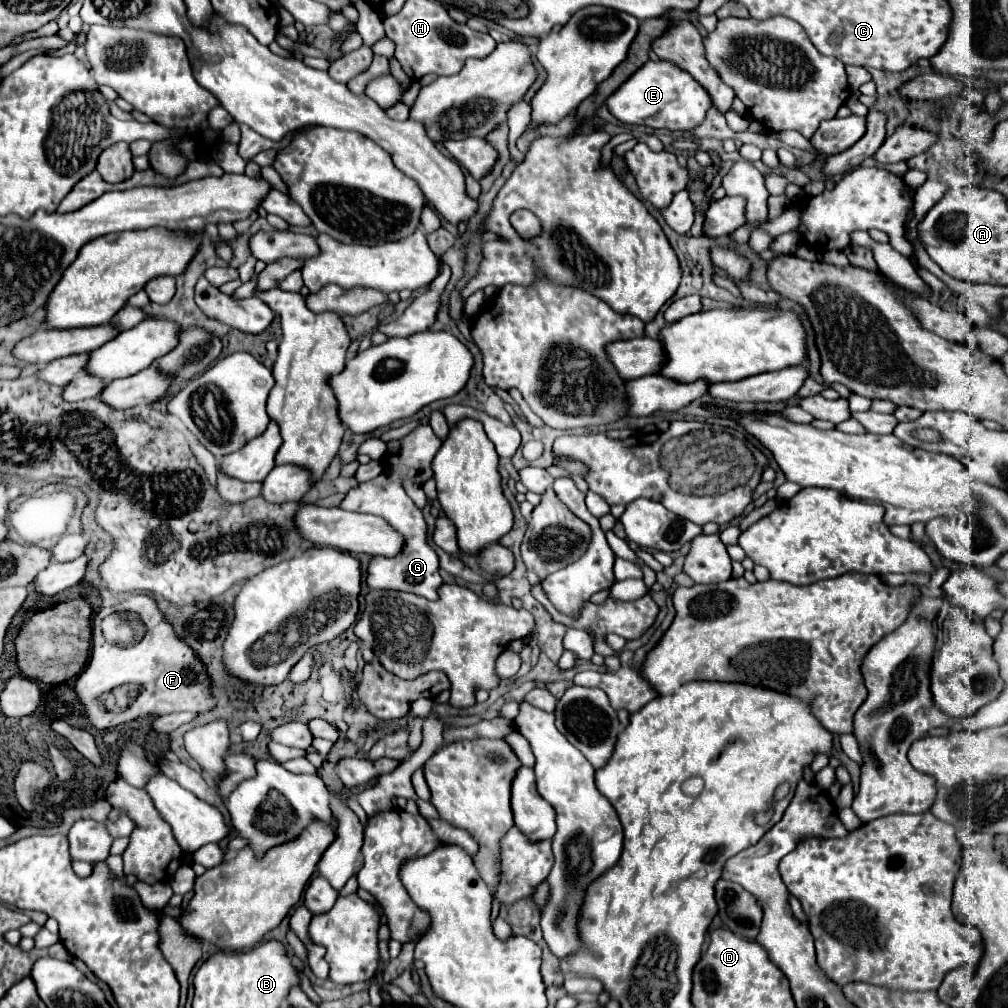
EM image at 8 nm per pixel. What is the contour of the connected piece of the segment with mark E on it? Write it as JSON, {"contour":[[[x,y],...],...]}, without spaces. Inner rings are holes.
{"contour":[[[648,60],[606,100],[606,106],[624,124],[690,132],[704,122],[708,110],[712,108],[712,98],[696,80],[692,80],[692,76],[688,76],[688,72],[674,62]]]}

